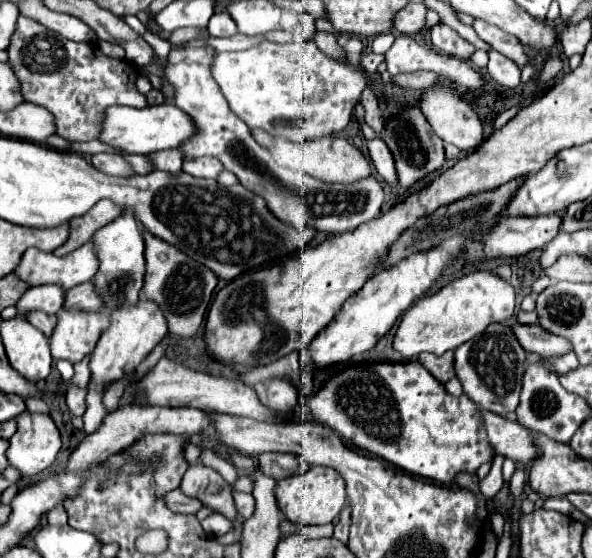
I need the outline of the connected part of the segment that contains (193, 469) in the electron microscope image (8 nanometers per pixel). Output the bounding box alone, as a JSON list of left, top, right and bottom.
[180,465,240,521]

